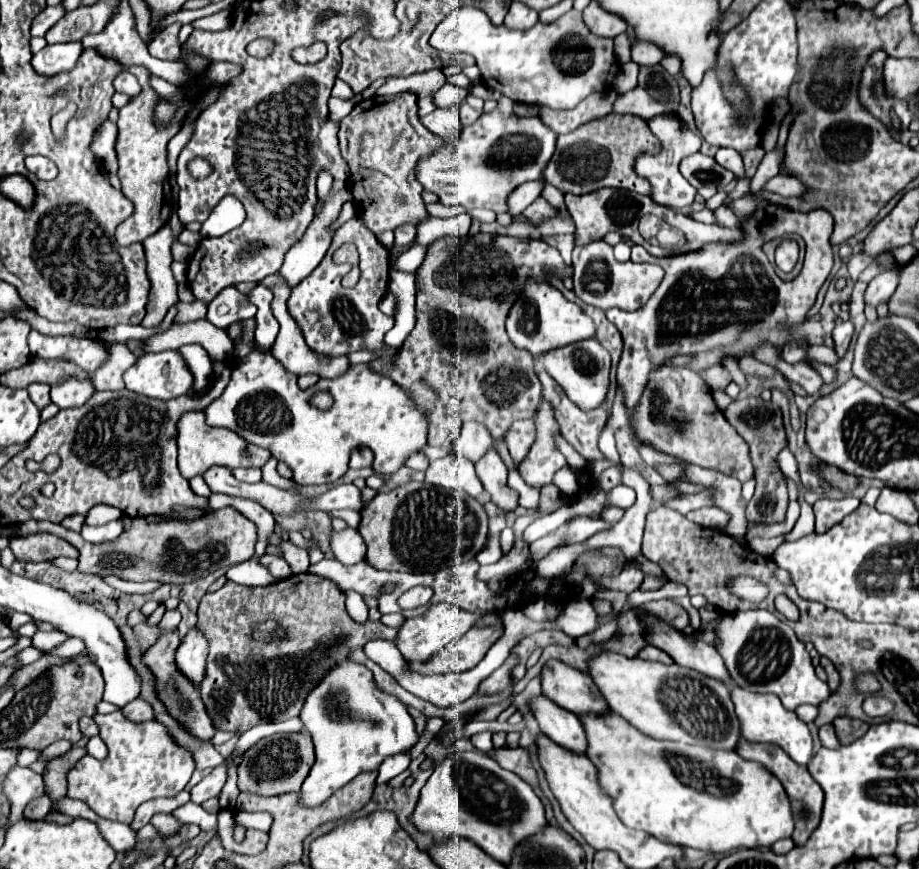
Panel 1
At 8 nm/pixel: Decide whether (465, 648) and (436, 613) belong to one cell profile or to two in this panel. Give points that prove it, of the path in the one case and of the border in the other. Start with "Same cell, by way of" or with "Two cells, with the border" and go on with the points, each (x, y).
Two cells, with the border (408, 663), (422, 663), (424, 661), (430, 660), (433, 656), (436, 656), (443, 648), (445, 648), (445, 646), (457, 643), (471, 628), (475, 627)

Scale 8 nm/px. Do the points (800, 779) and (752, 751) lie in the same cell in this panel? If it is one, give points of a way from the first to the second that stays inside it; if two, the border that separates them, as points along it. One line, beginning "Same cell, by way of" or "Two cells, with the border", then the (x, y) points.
Same cell, by way of (776, 767)

